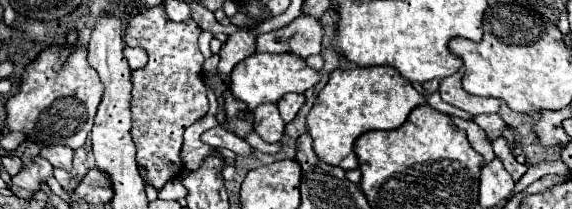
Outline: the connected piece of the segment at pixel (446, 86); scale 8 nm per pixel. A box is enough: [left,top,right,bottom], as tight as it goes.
[439,71,499,113]

